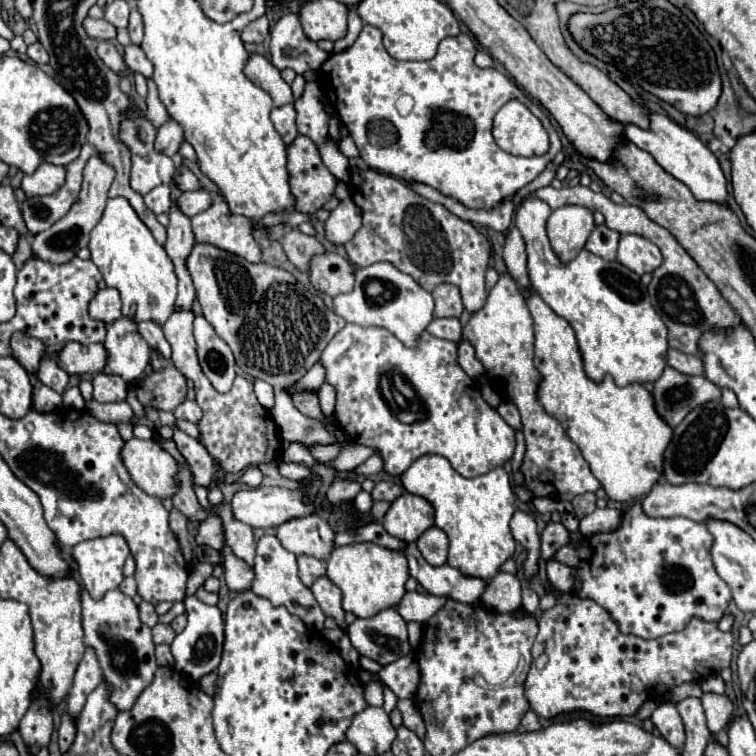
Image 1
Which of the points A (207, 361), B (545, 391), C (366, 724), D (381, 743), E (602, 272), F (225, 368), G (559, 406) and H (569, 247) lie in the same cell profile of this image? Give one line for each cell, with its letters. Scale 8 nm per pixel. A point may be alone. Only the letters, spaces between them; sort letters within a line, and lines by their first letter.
A F
B G
C D
E
H

